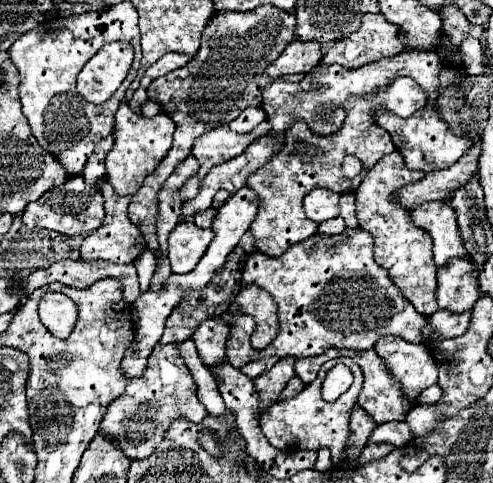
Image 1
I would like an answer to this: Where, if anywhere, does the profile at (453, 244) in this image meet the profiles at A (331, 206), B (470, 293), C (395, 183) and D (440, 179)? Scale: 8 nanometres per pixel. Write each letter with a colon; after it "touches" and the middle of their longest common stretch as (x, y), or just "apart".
A: apart
B: touches (454, 258)
C: touches (429, 235)
D: touches (425, 202)

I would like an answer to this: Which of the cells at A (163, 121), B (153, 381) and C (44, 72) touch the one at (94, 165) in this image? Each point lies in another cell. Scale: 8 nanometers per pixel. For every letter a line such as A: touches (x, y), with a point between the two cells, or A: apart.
A: touches (107, 154)
B: apart
C: touches (93, 151)

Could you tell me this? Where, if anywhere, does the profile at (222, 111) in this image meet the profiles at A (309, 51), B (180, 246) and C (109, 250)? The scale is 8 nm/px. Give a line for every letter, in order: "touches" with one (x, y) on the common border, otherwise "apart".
A: touches (276, 59)
B: touches (169, 263)
C: touches (136, 223)

